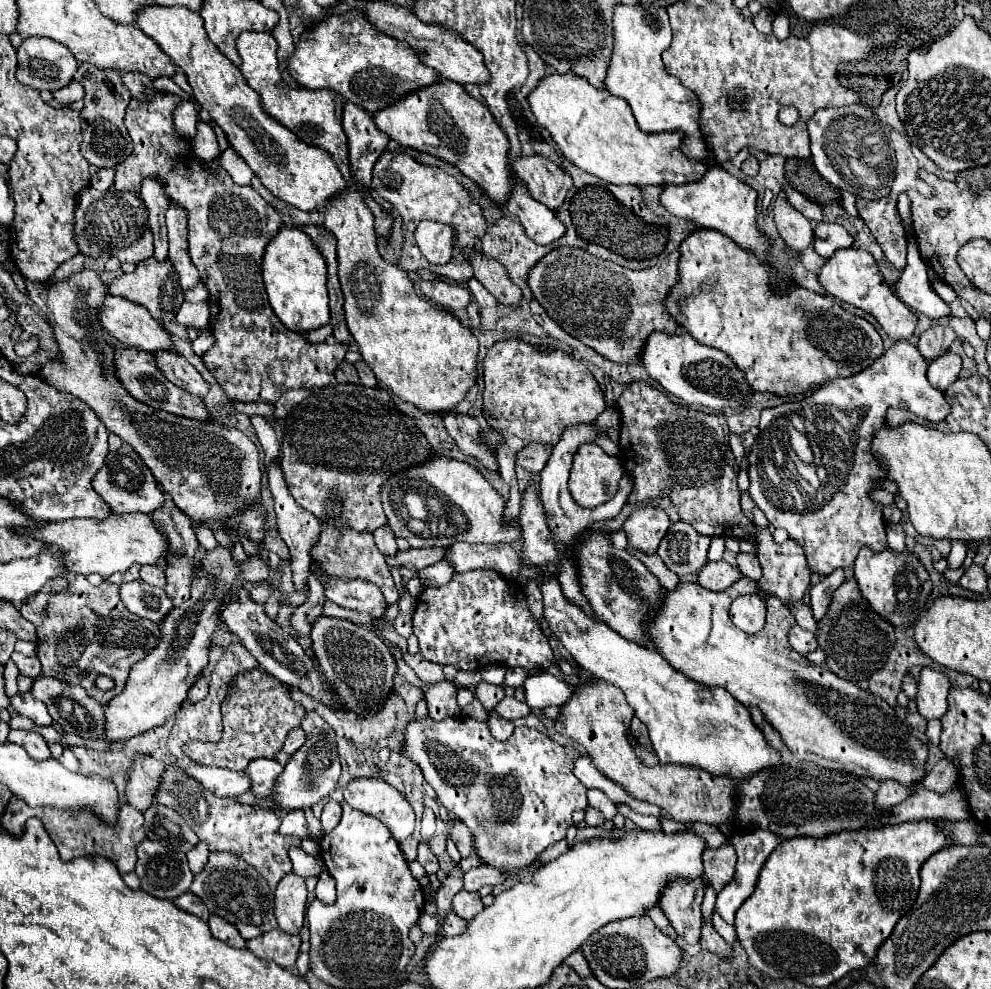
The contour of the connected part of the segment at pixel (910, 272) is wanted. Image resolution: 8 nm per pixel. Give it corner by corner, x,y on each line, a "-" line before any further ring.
914,230
913,237
908,240
907,250
907,263
893,285
893,293
917,313
925,313
927,317
947,317
949,305
937,297
929,285
927,269
921,261

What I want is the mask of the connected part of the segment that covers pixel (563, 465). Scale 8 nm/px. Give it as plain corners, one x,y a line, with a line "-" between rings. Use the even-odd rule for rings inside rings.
573,425
573,429
567,429
561,437
561,441
553,447
553,453
545,465
545,469
541,471
541,479
539,479
539,489
541,489
541,503
543,503
543,509
545,509
545,515
547,515
547,525
549,525
549,531
553,535
553,543
557,547
557,553
561,557
561,563
559,563
559,575
557,575
557,581
561,585
561,593
565,593
565,599
571,601
573,605
581,607
589,617
593,617
593,609
587,601
587,597
583,595
581,591
581,583
579,583
579,569
577,569
577,561
575,561
575,547
577,543
591,531
593,523
601,521
601,519
611,519
615,515
619,515
621,507
625,505
629,493
633,491
633,481
631,477
624,473
619,482
619,489
617,495
613,499
609,499
609,503
603,503
595,509
585,509
585,507
579,507
571,493
569,493
569,487
567,487
567,481
569,481
569,469
571,469
571,461
573,461
573,453
577,451
579,445
583,443
593,443
595,437
601,435
593,425

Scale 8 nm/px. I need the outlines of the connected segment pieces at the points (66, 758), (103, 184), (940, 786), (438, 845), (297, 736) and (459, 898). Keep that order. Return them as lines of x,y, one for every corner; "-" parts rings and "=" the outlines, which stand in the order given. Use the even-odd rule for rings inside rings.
65,749
65,751
61,753
61,757
57,757
57,761
59,761
65,769
69,769
69,771
79,771
79,761
77,761
77,757
75,757
69,749
=
97,169
91,177
91,187
99,191
107,191
113,185
113,177
115,177
115,169
=
941,759
931,769
931,773
927,773
927,777
923,779
923,787
929,791
935,791
935,793
945,793
957,783
957,779
959,779
959,775
957,775
957,769
953,767
953,763
949,759
=
447,831
445,835
433,837
433,839
429,841
429,845
431,845
431,851
433,851
435,855
443,855
443,853
447,851
447,839
449,839
449,831
=
301,727
291,729
289,735
287,735
287,739
285,739
283,751
285,751
287,755
293,755
293,753
303,745
303,743
305,743
305,733
303,733
303,729
301,729
=
459,891
453,897
453,911
465,919
471,921
479,911
483,909
483,901
479,897
479,893
469,893
469,891

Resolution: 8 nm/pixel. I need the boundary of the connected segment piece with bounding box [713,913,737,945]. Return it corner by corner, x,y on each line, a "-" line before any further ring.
713,913
713,927
715,927
715,931
717,931
729,945
735,943
735,939
737,939
737,935
735,935
735,927
733,927
733,925
727,925
717,913

